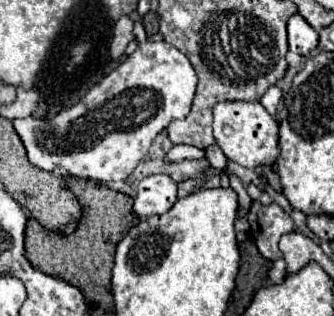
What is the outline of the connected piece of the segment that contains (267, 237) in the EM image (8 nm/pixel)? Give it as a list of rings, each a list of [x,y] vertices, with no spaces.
[[[252,202],[248,222],[260,254],[268,260],[282,258],[282,252],[278,250],[278,242],[282,234],[294,230],[292,218],[278,204],[262,206],[260,202]]]

